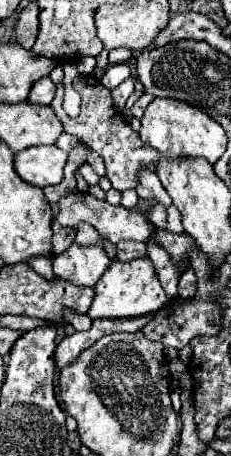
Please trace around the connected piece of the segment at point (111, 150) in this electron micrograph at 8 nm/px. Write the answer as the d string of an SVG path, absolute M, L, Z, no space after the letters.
M79 76L73 80L73 88L81 95L81 114L77 118L69 118L63 110L63 84L57 84L57 94L51 102L53 110L57 112L59 120L63 122L65 132L75 134L81 142L85 142L91 150L99 152L105 160L107 166L107 176L113 184L115 190L123 192L127 188L135 188L137 186L137 170L147 166L147 168L155 168L157 160L159 160L159 152L155 148L151 148L149 144L145 144L137 132L131 130L131 126L123 120L121 112L117 112L113 108L113 98L111 98L111 90L105 88L99 80L95 80L93 76Z

